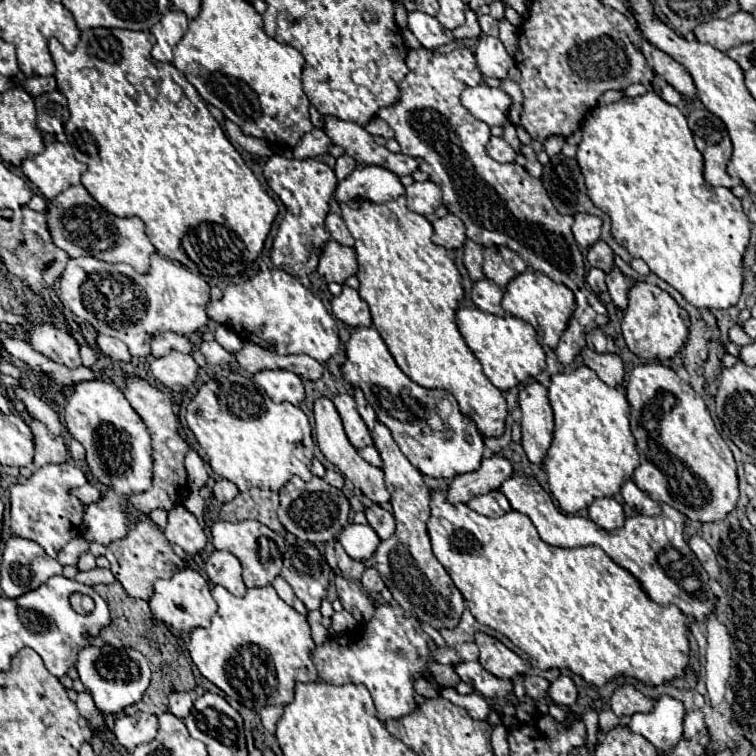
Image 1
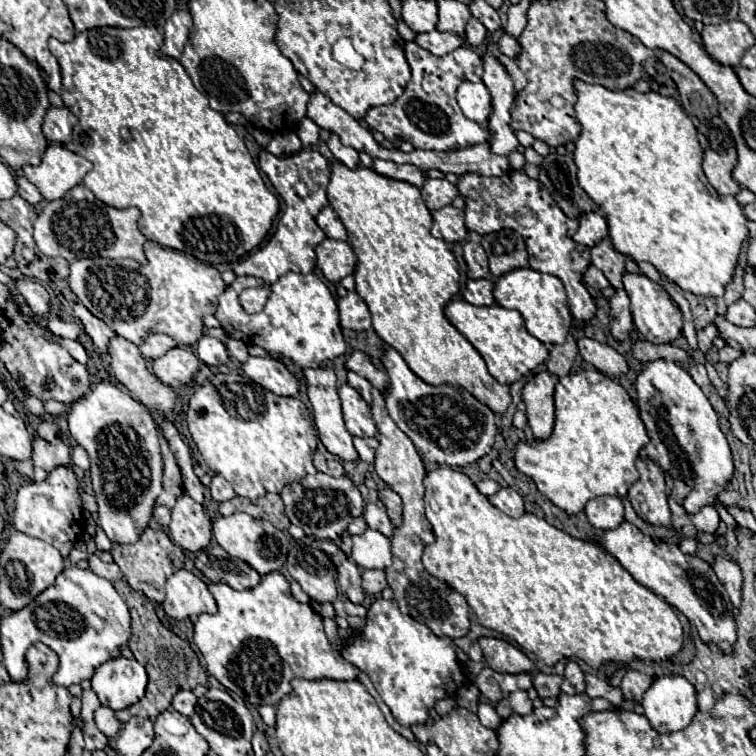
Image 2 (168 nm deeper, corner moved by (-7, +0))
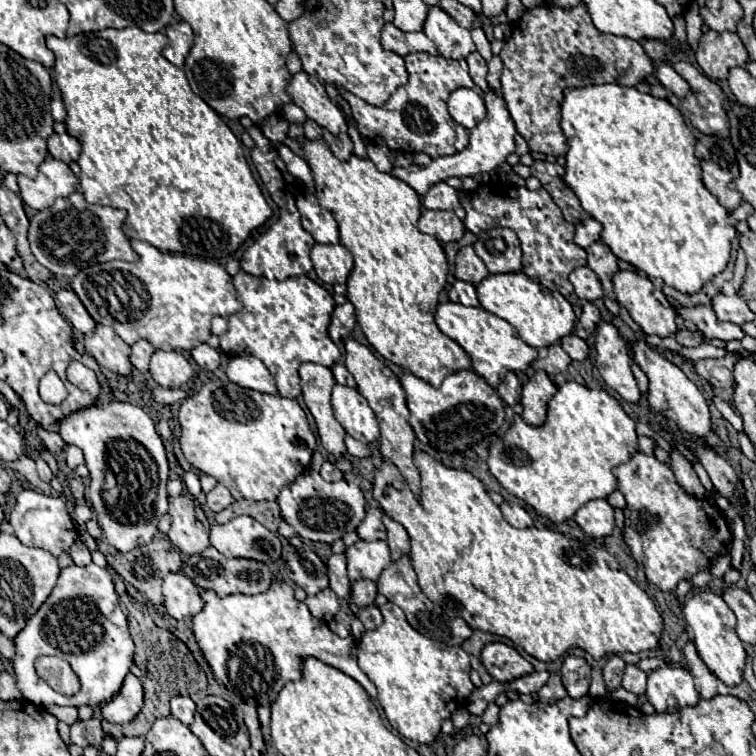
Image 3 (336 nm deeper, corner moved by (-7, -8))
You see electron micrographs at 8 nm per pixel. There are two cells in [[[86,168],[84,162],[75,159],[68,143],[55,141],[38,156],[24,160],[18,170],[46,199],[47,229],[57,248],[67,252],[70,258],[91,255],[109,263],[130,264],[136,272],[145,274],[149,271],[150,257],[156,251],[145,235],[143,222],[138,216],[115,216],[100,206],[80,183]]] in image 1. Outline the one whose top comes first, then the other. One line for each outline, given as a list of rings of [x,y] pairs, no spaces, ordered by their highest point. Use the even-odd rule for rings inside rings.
[[[55,141],[38,156],[24,160],[18,170],[28,183],[39,188],[40,195],[48,202],[69,186],[78,185],[86,168],[84,162],[75,159],[68,143]]]
[[[81,183],[69,186],[47,203],[46,223],[51,241],[67,252],[70,258],[91,255],[109,263],[130,264],[141,274],[149,271],[150,257],[156,251],[145,235],[145,226],[138,216],[121,218],[107,212]]]

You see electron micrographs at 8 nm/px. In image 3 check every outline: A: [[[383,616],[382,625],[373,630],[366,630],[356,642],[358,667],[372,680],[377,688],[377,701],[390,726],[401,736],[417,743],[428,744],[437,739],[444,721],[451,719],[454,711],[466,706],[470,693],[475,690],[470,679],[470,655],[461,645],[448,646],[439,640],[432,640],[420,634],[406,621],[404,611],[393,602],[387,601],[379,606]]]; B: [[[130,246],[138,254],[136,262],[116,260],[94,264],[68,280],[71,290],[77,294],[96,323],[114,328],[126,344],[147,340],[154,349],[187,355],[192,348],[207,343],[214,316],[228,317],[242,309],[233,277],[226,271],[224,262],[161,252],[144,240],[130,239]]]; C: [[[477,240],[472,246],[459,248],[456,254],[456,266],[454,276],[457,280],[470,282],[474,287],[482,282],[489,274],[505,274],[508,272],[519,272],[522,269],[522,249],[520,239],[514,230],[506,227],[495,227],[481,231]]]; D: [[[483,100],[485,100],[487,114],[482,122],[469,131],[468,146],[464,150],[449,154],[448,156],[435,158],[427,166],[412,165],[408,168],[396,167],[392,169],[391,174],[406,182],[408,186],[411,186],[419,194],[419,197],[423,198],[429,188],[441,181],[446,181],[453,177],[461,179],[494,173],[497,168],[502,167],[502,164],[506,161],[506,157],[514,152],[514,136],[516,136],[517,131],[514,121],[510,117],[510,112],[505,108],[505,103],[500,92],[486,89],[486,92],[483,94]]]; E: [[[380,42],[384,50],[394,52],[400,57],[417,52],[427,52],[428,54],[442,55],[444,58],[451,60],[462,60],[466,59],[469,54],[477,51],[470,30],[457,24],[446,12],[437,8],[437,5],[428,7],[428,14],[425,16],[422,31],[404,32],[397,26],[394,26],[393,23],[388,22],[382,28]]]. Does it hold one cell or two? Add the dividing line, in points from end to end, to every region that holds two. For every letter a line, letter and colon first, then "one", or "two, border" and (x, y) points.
A: one
B: one
C: two, border (473, 246), (476, 255), (489, 273)
D: one
E: two, border (420, 31), (435, 46), (438, 54)

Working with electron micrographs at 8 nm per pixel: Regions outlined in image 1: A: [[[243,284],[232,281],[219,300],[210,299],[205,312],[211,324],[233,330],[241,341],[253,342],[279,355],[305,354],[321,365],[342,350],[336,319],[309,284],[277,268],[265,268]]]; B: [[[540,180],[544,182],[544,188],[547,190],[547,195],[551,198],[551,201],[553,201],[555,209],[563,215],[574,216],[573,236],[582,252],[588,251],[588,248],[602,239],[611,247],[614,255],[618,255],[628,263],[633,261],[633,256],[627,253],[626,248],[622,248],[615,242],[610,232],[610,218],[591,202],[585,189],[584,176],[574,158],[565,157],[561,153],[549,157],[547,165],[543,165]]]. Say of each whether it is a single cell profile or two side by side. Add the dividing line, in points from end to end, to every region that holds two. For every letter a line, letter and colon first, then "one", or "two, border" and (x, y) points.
A: one
B: two, border (573, 215), (578, 212), (597, 215), (601, 219), (602, 238)

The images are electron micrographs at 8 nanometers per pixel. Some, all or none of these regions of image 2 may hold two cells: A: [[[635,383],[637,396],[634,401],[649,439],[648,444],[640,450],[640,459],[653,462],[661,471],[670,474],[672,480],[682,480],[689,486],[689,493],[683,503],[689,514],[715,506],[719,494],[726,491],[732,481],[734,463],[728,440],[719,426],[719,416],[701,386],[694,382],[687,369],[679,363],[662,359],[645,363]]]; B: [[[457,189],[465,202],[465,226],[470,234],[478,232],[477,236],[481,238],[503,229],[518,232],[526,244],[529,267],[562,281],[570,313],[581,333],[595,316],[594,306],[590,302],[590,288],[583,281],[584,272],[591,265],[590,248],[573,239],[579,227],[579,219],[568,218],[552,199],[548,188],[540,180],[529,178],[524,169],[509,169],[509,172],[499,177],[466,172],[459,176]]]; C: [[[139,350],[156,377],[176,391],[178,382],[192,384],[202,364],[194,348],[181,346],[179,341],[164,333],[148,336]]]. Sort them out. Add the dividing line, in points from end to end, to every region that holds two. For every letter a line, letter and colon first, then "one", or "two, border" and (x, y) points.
A: one
B: one
C: two, border (181, 346), (173, 347), (149, 362)

